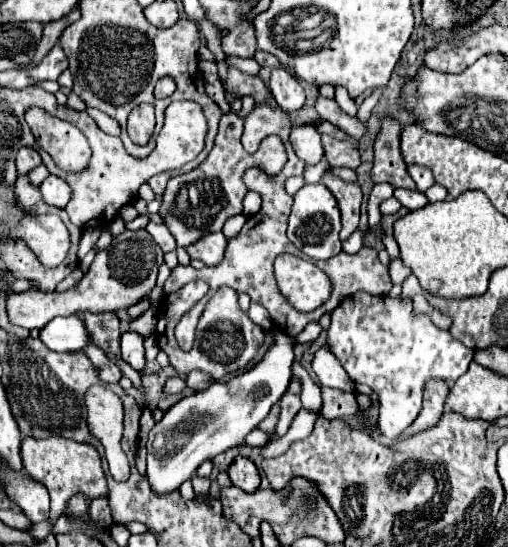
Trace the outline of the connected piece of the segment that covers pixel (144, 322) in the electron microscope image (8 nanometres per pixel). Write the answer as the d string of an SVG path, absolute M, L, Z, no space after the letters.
M147 309L143 315L133 319L127 329L135 331L135 333L139 333L143 337L149 337L155 331L155 323L157 323L157 311L155 309Z

